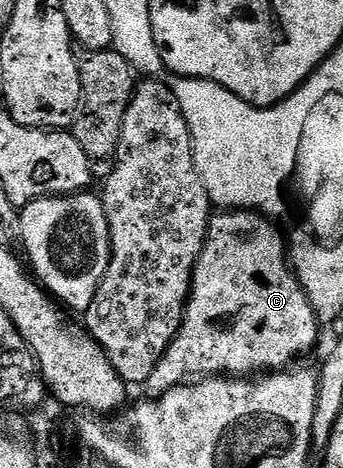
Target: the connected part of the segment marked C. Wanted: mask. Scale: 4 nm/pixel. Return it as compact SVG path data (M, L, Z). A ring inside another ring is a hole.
M221 211L213 215L208 222L208 233L202 246L202 254L194 266L192 275L192 293L188 296L188 304L184 307L184 320L180 324L180 333L172 339L170 346L162 354L162 358L154 366L154 374L150 374L146 391L149 397L159 398L170 391L171 388L179 388L185 383L186 378L252 378L257 374L267 374L277 370L284 370L289 367L291 360L296 360L299 356L304 356L316 344L316 339L320 336L322 325L316 319L314 310L306 298L306 294L300 285L300 279L293 272L289 261L289 249L286 241L280 237L280 232L268 221L267 215L259 211Z

